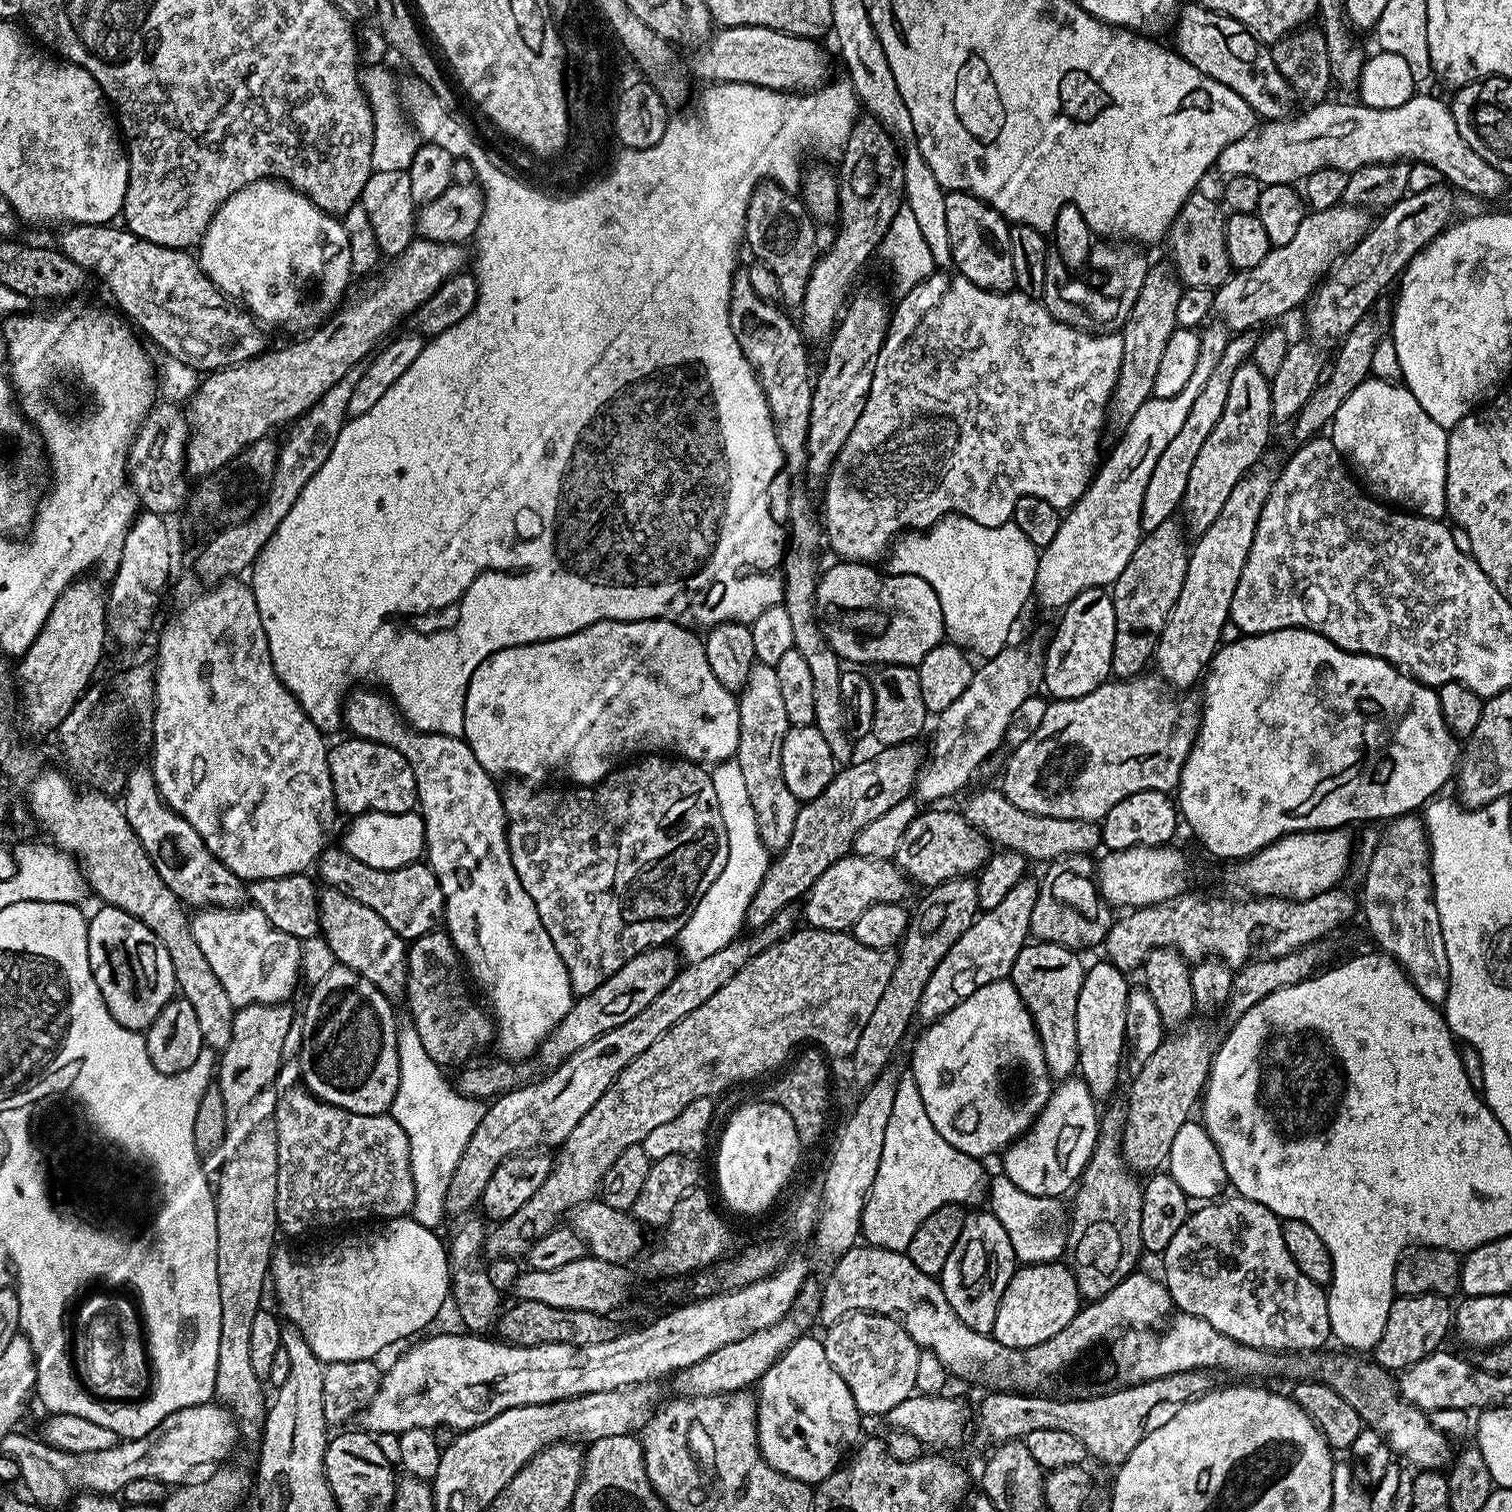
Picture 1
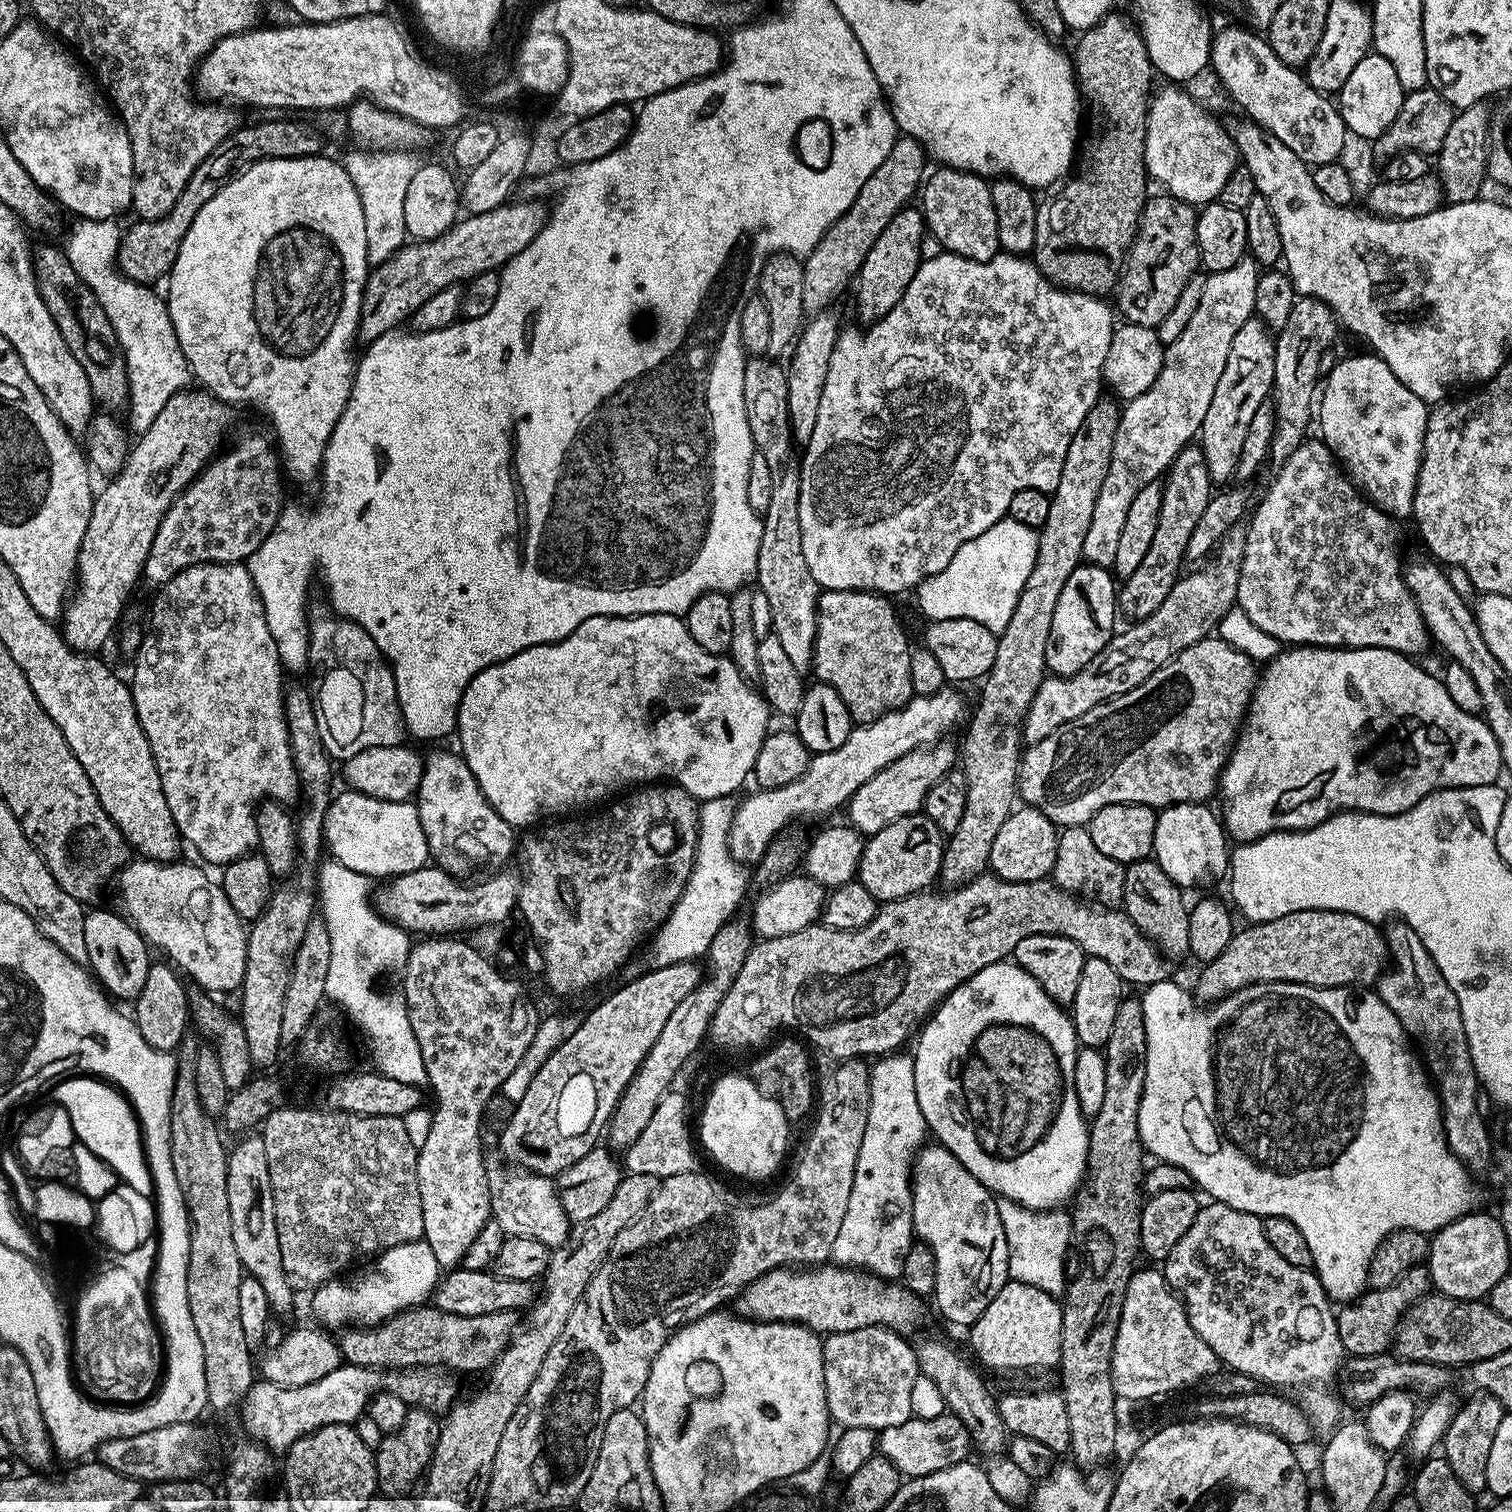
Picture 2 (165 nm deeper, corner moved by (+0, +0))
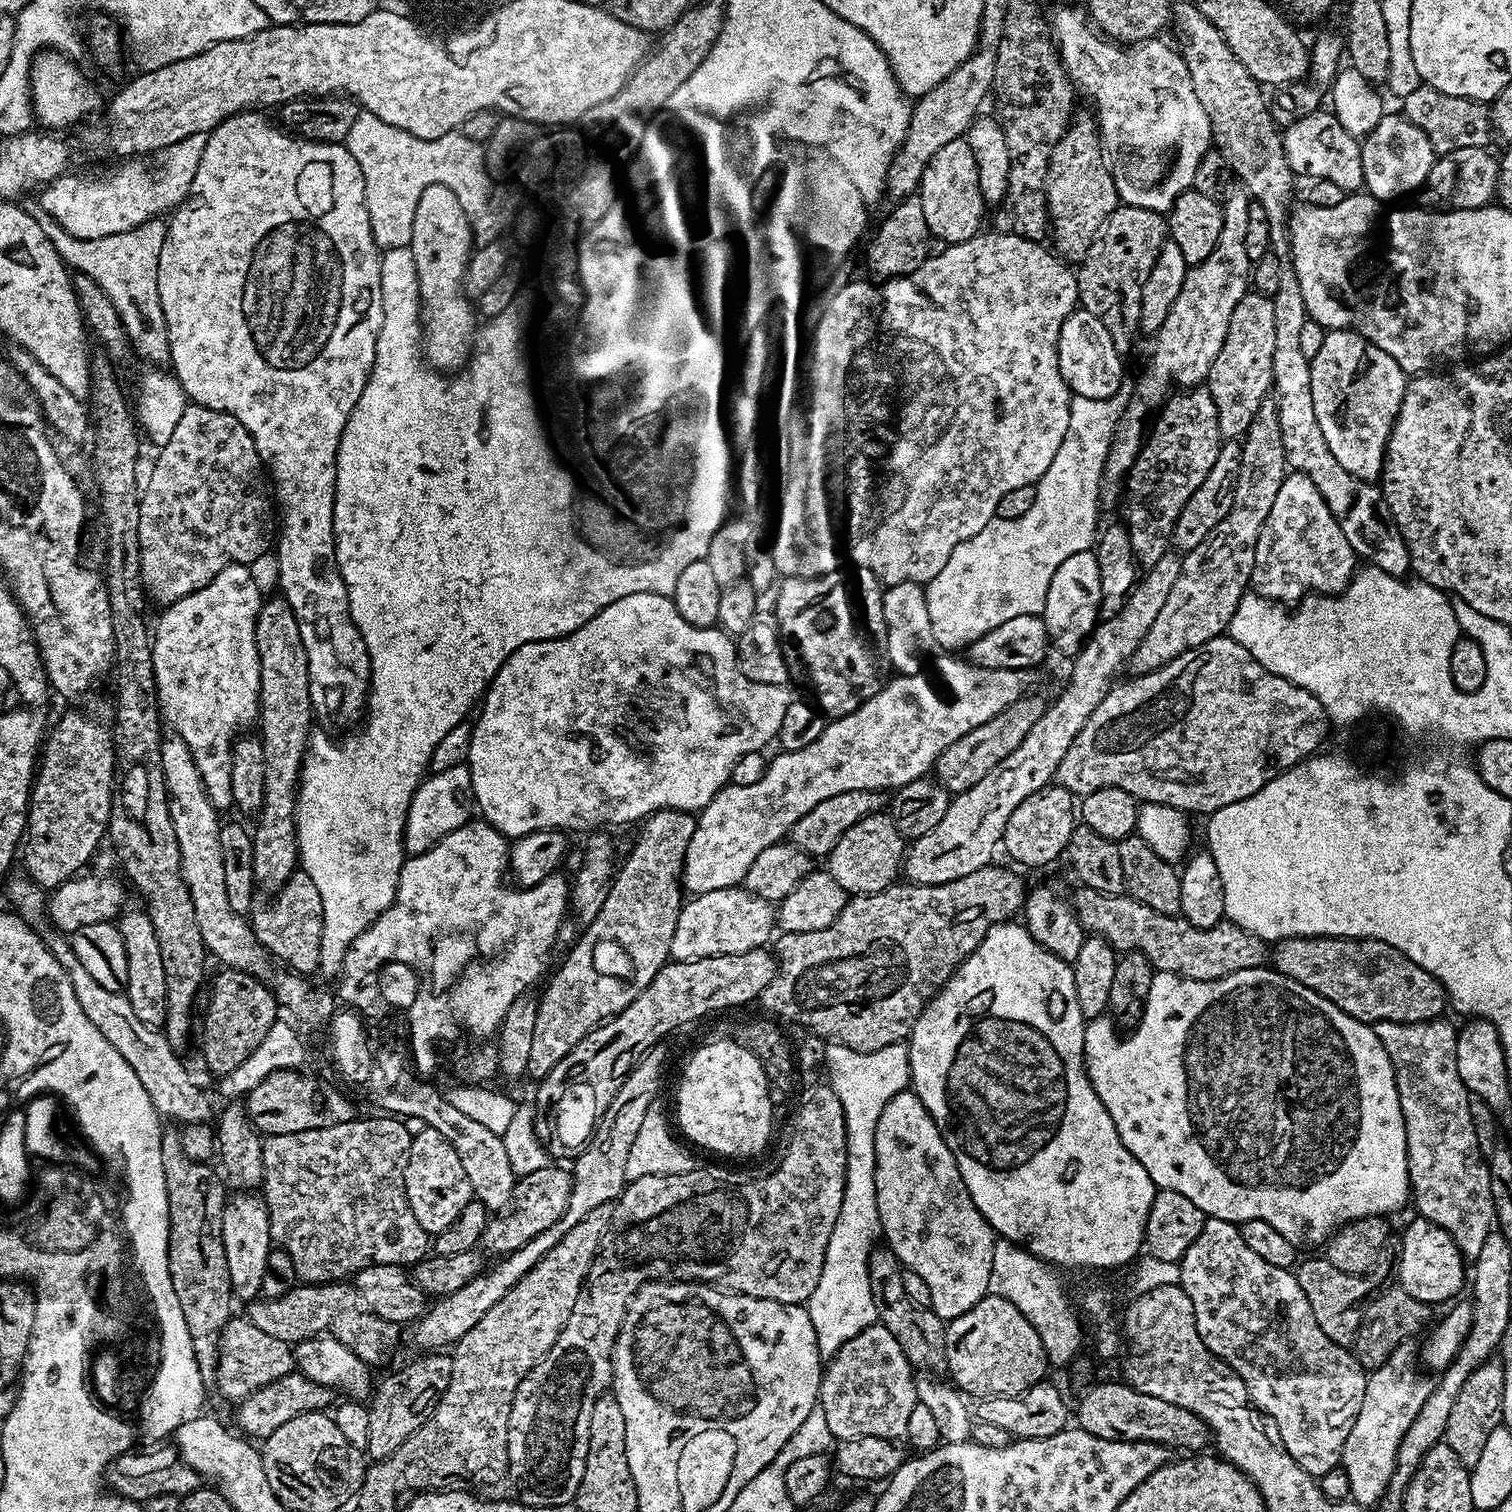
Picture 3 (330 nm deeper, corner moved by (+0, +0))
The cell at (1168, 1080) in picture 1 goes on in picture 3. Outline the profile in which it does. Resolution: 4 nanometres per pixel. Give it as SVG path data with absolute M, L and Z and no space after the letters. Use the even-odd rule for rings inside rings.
M1295 936L1279 941L1271 949L1270 964L1286 978L1294 978L1306 990L1334 1002L1338 1010L1375 1025L1383 1020L1417 1024L1445 1015L1444 988L1418 962L1406 958L1402 950L1381 940L1342 936Z

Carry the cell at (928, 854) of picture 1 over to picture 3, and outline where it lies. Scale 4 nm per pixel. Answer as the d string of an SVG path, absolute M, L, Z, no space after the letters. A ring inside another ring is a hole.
M877 814L854 822L826 857L826 871L842 886L842 890L852 896L869 896L892 887L901 875L906 841L900 831L892 825L891 815Z

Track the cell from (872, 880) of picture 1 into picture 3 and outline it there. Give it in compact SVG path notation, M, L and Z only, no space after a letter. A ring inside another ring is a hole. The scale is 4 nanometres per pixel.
M742 886L702 892L691 899L681 907L678 926L674 926L674 942L670 942L672 960L690 962L711 956L742 954L765 947L769 943L767 940L773 939L772 931L777 931L773 901L758 898Z

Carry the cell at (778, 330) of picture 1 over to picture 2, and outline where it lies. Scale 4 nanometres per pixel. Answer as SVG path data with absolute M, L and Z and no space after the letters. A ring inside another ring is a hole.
M752 358L744 364L742 378L742 398L746 402L746 422L750 422L752 441L756 443L756 451L766 462L770 462L770 474L774 474L774 491L770 498L770 507L762 514L762 542L758 546L758 562L756 563L755 583L758 591L766 594L766 602L770 602L772 615L772 632L782 642L785 653L794 665L798 674L807 677L812 672L814 658L814 642L816 641L816 604L820 601L822 591L814 582L814 574L810 574L810 566L806 564L806 554L802 552L802 526L798 524L798 490L800 489L800 462L798 452L792 449L794 437L790 426L790 410L788 409L788 374L780 368L775 359Z

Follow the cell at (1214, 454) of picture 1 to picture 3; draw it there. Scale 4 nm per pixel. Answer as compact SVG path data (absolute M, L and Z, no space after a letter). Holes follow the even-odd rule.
M1250 290L1230 314L1230 330L1214 366L1210 366L1206 387L1218 406L1218 424L1221 437L1240 438L1247 432L1258 406L1269 399L1273 387L1272 359L1274 358L1274 302L1273 297Z

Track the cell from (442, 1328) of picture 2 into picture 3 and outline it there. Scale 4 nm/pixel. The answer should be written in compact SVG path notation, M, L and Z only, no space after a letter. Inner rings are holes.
M346 1282L301 1283L290 1290L290 1294L282 1294L282 1298L257 1298L247 1308L246 1319L258 1326L258 1330L270 1334L270 1338L278 1338L278 1342L295 1346L311 1336L333 1336L338 1338L338 1342L342 1342L342 1346L354 1350L354 1354L358 1354L358 1358L362 1358L362 1362L369 1366L386 1363L400 1344L401 1325L378 1318L378 1314L364 1306L355 1287Z

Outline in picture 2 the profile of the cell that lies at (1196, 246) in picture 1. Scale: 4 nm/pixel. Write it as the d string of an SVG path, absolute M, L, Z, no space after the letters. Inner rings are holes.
M1149 195L1140 212L1136 239L1126 253L1118 283L1114 289L1118 312L1129 324L1156 328L1172 311L1192 276L1201 267L1200 251L1196 241L1197 209L1172 195Z

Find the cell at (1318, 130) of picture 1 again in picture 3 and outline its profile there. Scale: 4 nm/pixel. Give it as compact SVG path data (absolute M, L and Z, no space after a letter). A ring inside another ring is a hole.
M1083 7L1058 9L1053 16L1050 16L1050 31L1059 51L1060 61L1064 64L1065 70L1068 71L1069 80L1073 85L1078 86L1079 91L1081 88L1092 99L1093 106L1091 105L1091 107L1094 109L1094 115L1102 137L1102 144L1107 152L1106 159L1109 163L1112 177L1115 180L1117 197L1125 204L1138 206L1142 209L1152 209L1155 212L1162 213L1171 211L1174 201L1195 185L1193 182L1198 174L1204 155L1207 154L1208 147L1214 144L1212 123L1210 118L1206 118L1206 110L1202 110L1202 102L1198 102L1198 94L1194 94L1194 82L1190 82L1190 70L1186 66L1183 55L1177 49L1175 52L1170 45L1163 44L1163 39L1160 38L1143 40L1141 44L1121 46L1119 43L1113 42L1111 39L1105 38L1103 35L1093 31L1090 27L1089 17L1086 15Z

